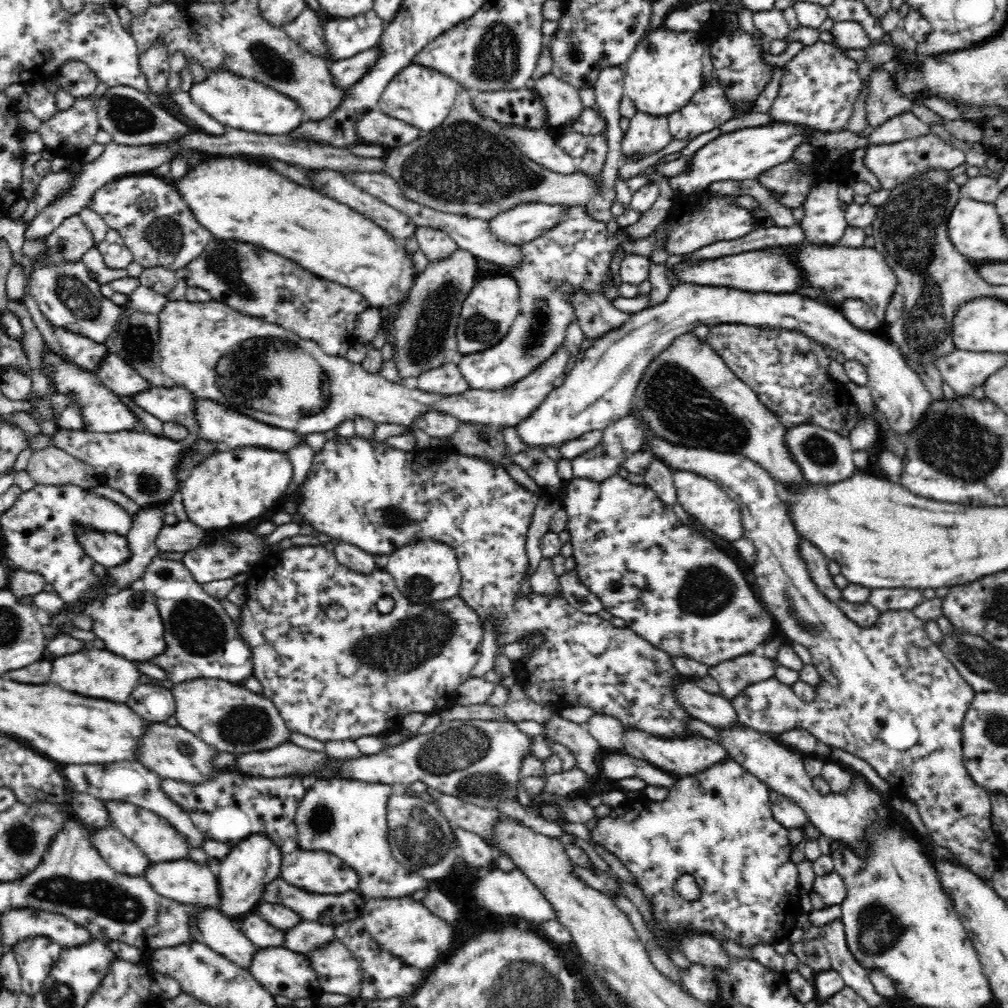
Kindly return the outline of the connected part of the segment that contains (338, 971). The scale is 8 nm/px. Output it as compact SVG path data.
M334 940L331 943L322 945L319 949L310 951L307 954L312 969L319 979L319 987L324 993L335 993L350 997L351 1000L361 997L362 989L365 986L364 976L358 959L344 943Z

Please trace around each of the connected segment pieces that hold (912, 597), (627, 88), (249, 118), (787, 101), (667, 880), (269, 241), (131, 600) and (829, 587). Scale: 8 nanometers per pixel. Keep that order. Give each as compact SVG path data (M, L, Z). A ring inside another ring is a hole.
M875 588L871 589L867 602L881 612L907 610L912 611L925 601L922 590L915 588Z
M662 27L650 31L633 50L630 59L621 65L623 71L623 94L634 102L638 111L649 115L666 115L682 108L703 86L702 65L703 36L699 31L676 32Z
M207 71L208 76L189 91L192 103L225 127L256 134L278 135L292 132L306 121L302 107L288 95L228 71Z
M820 41L805 46L783 66L779 92L769 110L771 117L780 123L800 124L822 132L845 130L854 112L854 102L863 89L858 65L833 44Z
M726 759L717 763L704 772L698 772L698 774L678 779L676 784L669 788L667 797L662 801L651 801L643 795L628 796L619 806L612 807L609 815L597 818L596 826L590 831L593 844L603 846L606 850L612 852L633 874L633 878L637 880L637 886L640 887L642 895L648 898L651 903L657 928L666 935L669 940L669 946L678 951L679 938L686 929L708 933L712 937L716 937L718 941L720 941L719 938L729 938L729 940L733 940L746 948L760 943L774 945L780 942L780 940L788 938L792 929L796 928L796 916L804 913L800 907L800 895L803 891L799 886L798 869L796 868L796 864L790 860L794 844L788 840L788 829L784 828L779 822L776 822L776 819L773 817L773 812L770 808L770 798L768 796L768 792L770 792L769 786L757 776L752 775L748 770L742 768L737 762ZM683 874L692 875L696 879L696 883L698 883L700 891L702 891L700 898L694 900L694 902L684 900L674 890L676 879Z
M212 158L204 164L198 164L196 168L192 170L187 170L183 178L180 179L169 179L170 183L177 191L178 194L184 199L184 202L191 208L193 215L196 220L204 226L204 228L212 233L215 240L240 240L240 242L250 242L250 244L256 244L260 248L266 248L270 252L276 252L276 254L282 254L284 258L290 258L296 264L308 269L314 274L320 275L326 280L331 280L337 284L343 285L344 287L349 287L362 294L364 298L368 301L370 307L384 308L389 307L390 309L397 305L399 302L408 297L410 290L412 290L415 281L414 269L412 269L412 259L411 256L404 250L404 245L394 238L389 232L386 232L381 226L378 226L375 222L368 220L368 217L362 216L359 212L352 210L346 204L342 204L336 200L332 200L322 193L314 190L313 188L308 188L306 186L300 185L288 177L280 176L278 172L266 165L260 165L259 163L246 162L242 158Z
M136 586L113 592L88 612L93 621L92 631L97 639L104 641L104 649L124 656L128 660L144 660L160 654L166 648L164 626L156 597L145 588Z
M800 538L799 547L802 559L808 565L808 573L817 589L828 600L837 602L842 599L841 589L835 585L833 574L829 572L829 559L806 538Z

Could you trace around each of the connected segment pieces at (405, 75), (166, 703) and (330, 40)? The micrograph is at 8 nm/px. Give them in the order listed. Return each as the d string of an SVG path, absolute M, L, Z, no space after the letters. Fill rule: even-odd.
M409 64L388 84L378 100L378 109L390 118L396 118L419 128L419 130L434 130L440 126L450 114L461 86L442 72L426 68L420 64Z
M142 684L133 692L127 705L151 723L164 723L174 714L175 700L171 689Z
M370 10L350 19L334 18L324 26L331 62L356 56L379 44L385 23Z

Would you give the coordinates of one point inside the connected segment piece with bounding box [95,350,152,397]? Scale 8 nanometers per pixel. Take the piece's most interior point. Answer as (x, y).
(113, 371)

